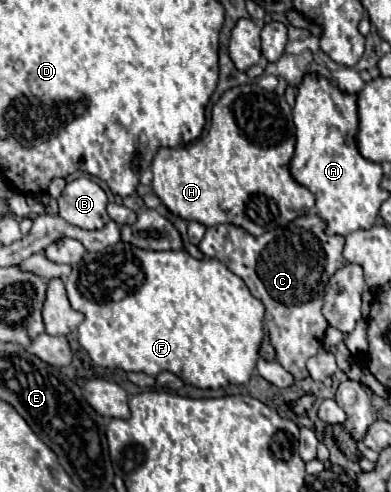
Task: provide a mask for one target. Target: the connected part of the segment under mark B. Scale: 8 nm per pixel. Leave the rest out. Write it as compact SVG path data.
M87 178L69 182L59 196L59 216L73 226L85 230L99 230L109 222L107 216L107 194L103 188Z

